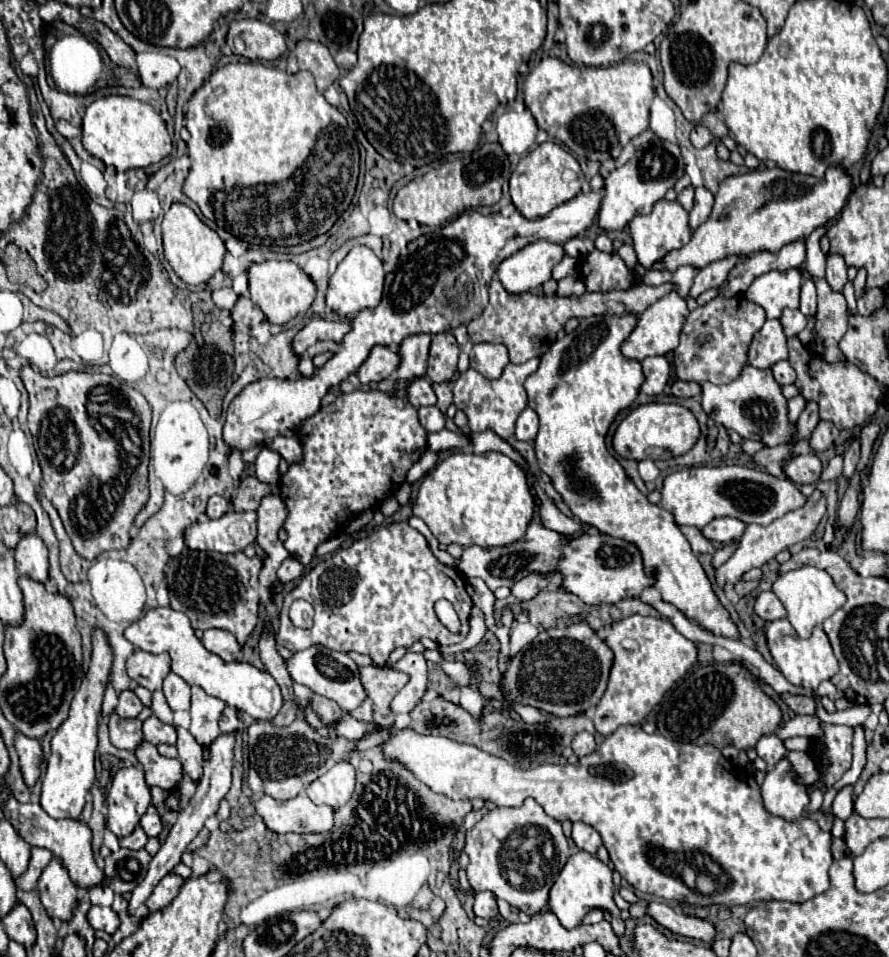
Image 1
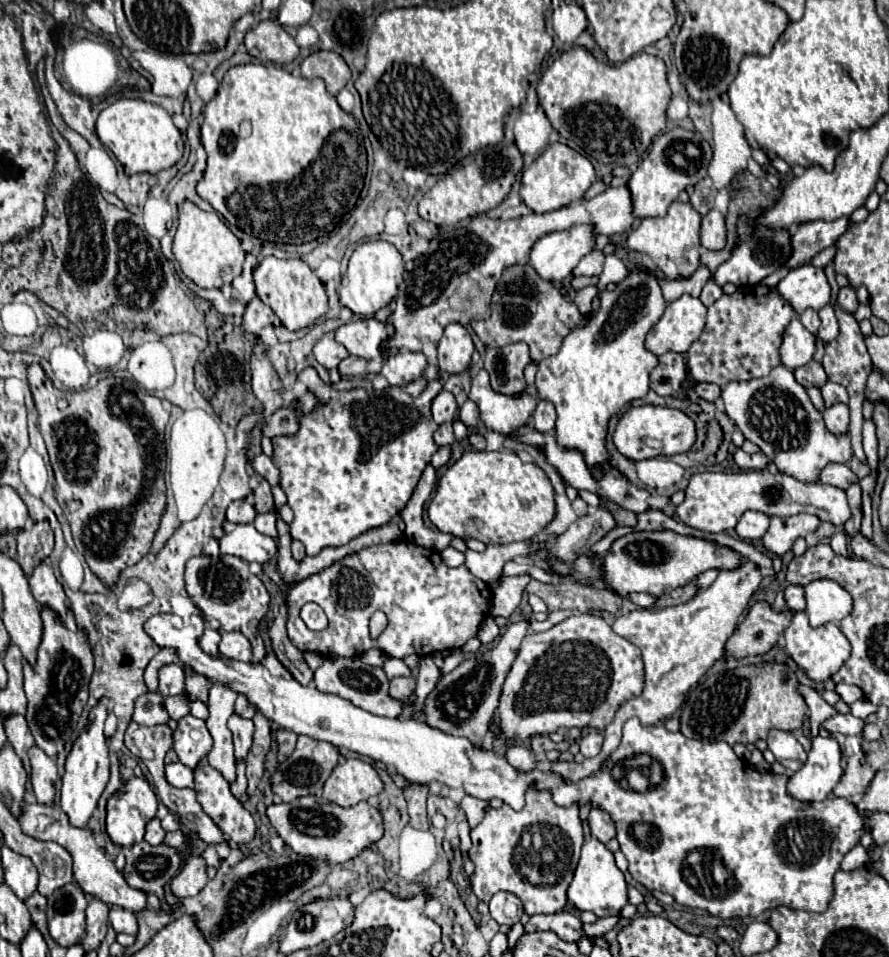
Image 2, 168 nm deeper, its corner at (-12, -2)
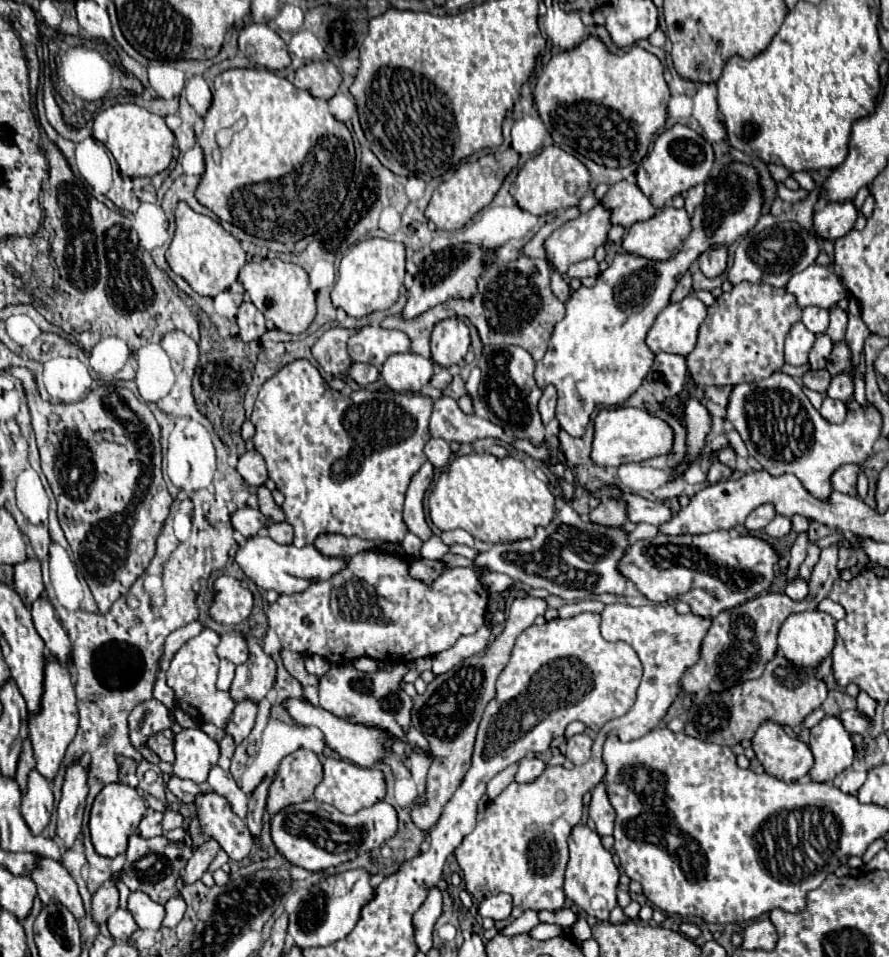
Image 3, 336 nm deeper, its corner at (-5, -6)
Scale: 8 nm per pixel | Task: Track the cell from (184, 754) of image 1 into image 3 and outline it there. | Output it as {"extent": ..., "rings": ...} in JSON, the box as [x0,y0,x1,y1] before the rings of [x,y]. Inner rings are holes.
{"extent":[195,791,253,861],"rings":[[[213,791],[199,795],[195,801],[197,817],[203,831],[213,837],[233,861],[243,861],[253,849],[253,837],[247,823],[239,819],[229,803]]]}

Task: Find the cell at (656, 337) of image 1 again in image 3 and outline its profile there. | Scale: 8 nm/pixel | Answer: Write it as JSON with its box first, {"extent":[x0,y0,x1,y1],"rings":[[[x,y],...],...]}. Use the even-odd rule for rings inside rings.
{"extent":[647,295,707,355],"rings":[[[687,295],[681,303],[671,303],[667,305],[655,319],[653,327],[647,333],[647,345],[653,353],[677,353],[677,355],[689,355],[695,349],[697,343],[697,333],[699,325],[703,323],[707,315],[707,307],[697,299],[697,295]]]}

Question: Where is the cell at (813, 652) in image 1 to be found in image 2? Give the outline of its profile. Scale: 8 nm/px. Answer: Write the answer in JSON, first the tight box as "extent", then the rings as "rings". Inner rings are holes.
{"extent":[784,613,850,683],"rings":[[[794,613],[790,625],[784,631],[784,643],[786,643],[786,651],[796,661],[796,665],[806,673],[808,679],[816,683],[828,681],[848,661],[850,655],[850,643],[834,623],[826,623],[818,629],[812,629],[808,625],[806,613]]]}

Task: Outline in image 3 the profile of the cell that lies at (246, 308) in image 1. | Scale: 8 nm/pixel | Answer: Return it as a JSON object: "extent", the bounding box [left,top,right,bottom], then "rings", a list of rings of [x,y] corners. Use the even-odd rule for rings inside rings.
{"extent":[236,301,267,341],"rings":[[[243,301],[241,303],[236,319],[237,325],[239,325],[239,337],[243,341],[259,339],[267,331],[265,329],[265,317],[263,317],[263,313],[251,301]]]}

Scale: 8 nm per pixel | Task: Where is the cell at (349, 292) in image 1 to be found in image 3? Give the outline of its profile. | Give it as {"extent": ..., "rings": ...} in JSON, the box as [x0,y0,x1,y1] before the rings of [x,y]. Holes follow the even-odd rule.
{"extent":[331,239,407,317],"rings":[[[365,239],[349,249],[339,265],[339,281],[331,291],[331,301],[335,307],[343,309],[351,317],[365,317],[373,311],[389,309],[401,295],[401,285],[405,277],[405,255],[407,247],[389,239]]]}

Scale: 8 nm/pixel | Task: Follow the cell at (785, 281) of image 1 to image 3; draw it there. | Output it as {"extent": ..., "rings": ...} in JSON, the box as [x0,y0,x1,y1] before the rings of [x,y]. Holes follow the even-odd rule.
{"extent":[785,265,851,309],"rings":[[[811,265],[805,271],[795,273],[785,289],[797,297],[797,303],[803,309],[809,305],[831,309],[841,299],[851,297],[841,277],[825,265]]]}

